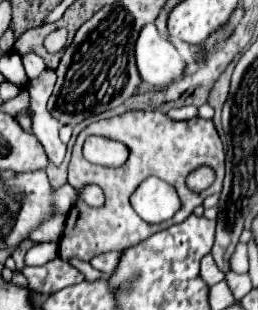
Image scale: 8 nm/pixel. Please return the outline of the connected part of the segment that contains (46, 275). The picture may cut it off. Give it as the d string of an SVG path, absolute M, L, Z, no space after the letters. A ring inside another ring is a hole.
M55 258L45 266L25 266L23 276L29 282L29 290L37 294L53 294L83 280L83 274L61 258Z

